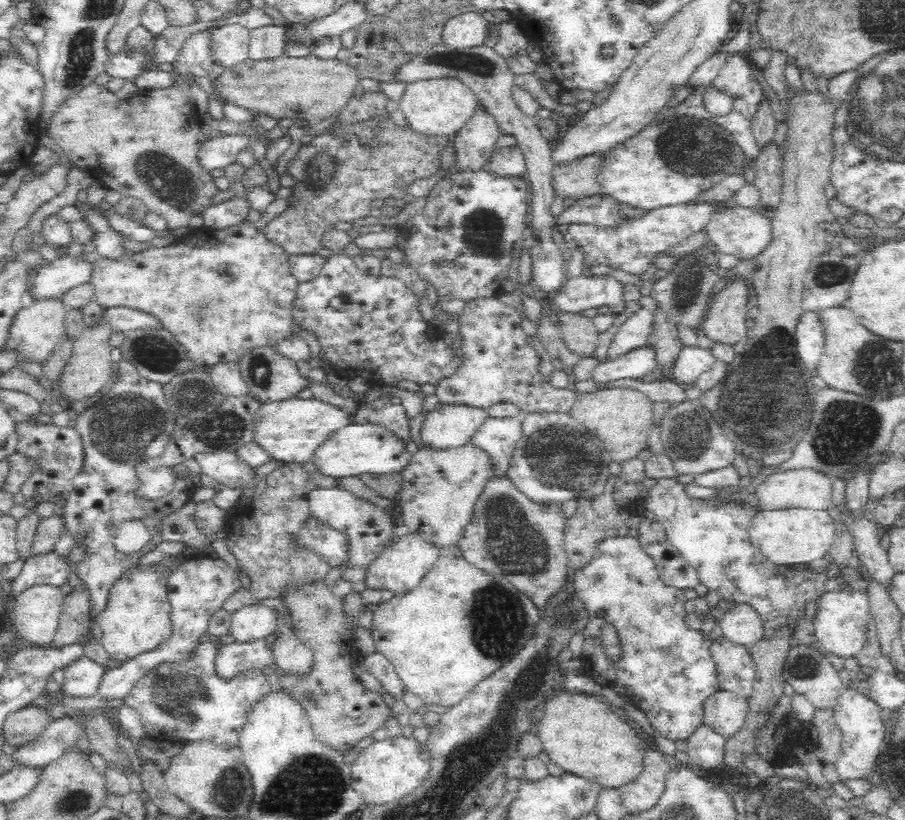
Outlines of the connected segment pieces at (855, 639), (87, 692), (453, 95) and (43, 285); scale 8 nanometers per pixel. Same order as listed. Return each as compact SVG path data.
M843 587L835 590L822 590L816 602L816 614L812 618L815 646L823 654L834 654L840 658L855 657L866 640L866 624L871 618L868 597L864 590L854 588L846 591Z
M86 655L77 658L63 670L65 685L61 689L72 697L92 697L105 670Z
M434 77L407 84L397 106L416 132L446 136L456 134L473 117L479 104L472 89L460 79Z
M63 255L53 262L40 267L31 282L26 295L28 304L38 304L49 300L61 300L61 297L78 286L90 281L92 264L84 260L75 260Z

